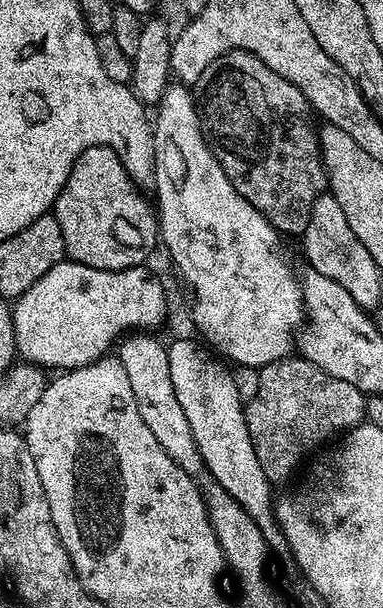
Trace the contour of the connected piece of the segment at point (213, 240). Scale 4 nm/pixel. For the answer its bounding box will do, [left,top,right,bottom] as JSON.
[152,85,306,369]

